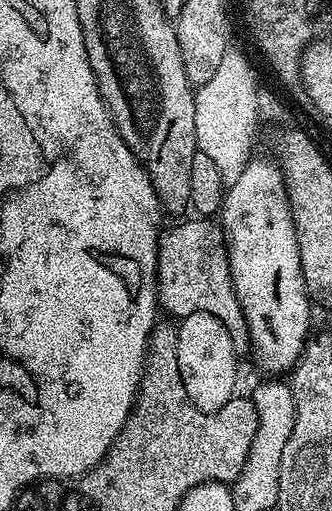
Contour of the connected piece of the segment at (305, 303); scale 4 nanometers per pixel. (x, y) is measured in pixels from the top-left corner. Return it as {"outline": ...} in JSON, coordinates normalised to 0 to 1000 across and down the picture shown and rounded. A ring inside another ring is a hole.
{"outline":[[[762,307],[738,323],[738,339],[726,339],[726,346],[714,346],[714,354],[702,354],[696,366],[681,368],[672,384],[672,409],[666,415],[666,442],[672,462],[684,474],[684,501],[690,503],[690,526],[696,528],[696,548],[702,550],[702,566],[714,573],[714,589],[726,597],[726,605],[738,613],[738,628],[744,630],[744,659],[750,665],[753,685],[768,685],[768,710],[795,726],[795,736],[840,738],[855,730],[873,728],[898,710],[901,701],[913,697],[913,675],[931,661],[937,640],[937,607],[943,595],[934,577],[925,575],[925,560],[919,558],[919,542],[907,534],[907,503],[901,501],[901,474],[895,472],[895,448],[883,432],[883,417],[877,415],[877,395],[864,384],[864,364],[852,352],[852,333],[840,327],[837,317],[825,309],[780,311]]]}

